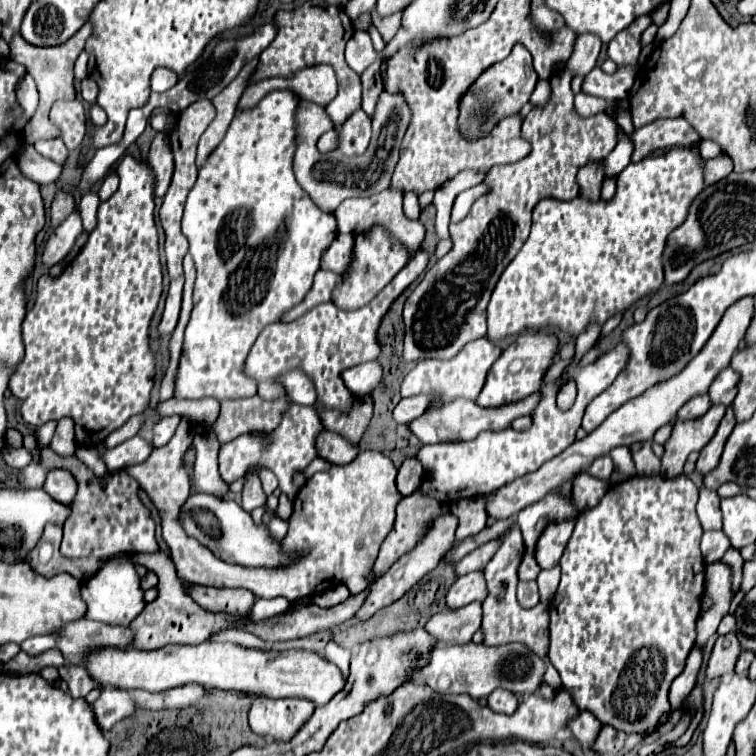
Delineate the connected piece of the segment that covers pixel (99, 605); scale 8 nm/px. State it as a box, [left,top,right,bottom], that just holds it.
[82,561,144,625]

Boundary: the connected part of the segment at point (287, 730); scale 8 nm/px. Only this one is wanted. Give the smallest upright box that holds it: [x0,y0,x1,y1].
[248,695,314,743]

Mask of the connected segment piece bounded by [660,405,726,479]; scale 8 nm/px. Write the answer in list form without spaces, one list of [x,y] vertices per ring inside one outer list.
[[[712,405],[706,415],[694,421],[678,421],[672,429],[670,439],[664,443],[662,475],[674,479],[674,475],[682,475],[682,467],[692,451],[700,451],[716,433],[720,419],[724,417],[724,405]]]

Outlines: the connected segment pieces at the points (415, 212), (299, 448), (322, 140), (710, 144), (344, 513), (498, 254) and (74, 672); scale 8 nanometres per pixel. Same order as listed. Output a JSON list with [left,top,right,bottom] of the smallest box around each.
[[404,193,420,219],[220,403,322,499],[317,130,338,153],[700,139,722,159],[128,417,402,601],[404,67,618,361],[58,665,104,698]]

